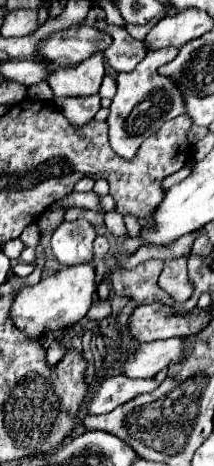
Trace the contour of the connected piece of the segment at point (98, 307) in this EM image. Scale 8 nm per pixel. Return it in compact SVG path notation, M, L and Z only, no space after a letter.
M99 299L91 306L86 316L91 320L101 320L110 316L111 313L112 307L110 300Z

